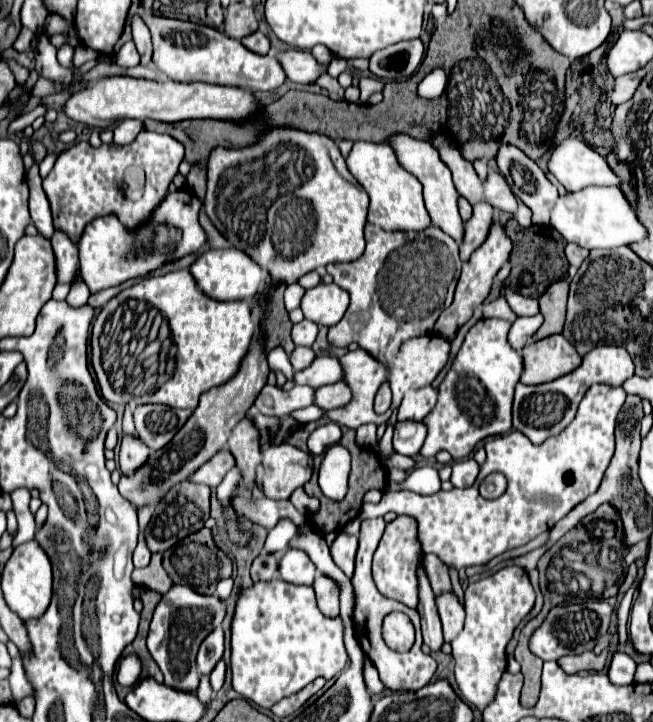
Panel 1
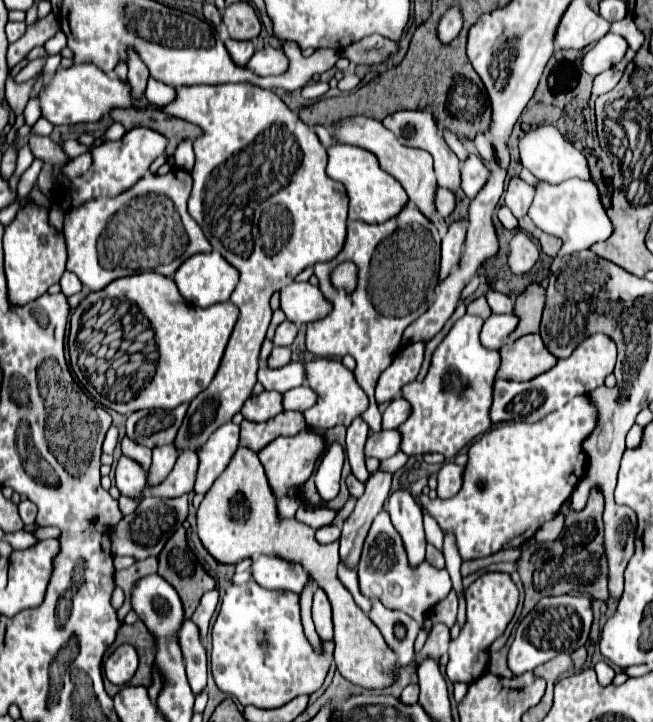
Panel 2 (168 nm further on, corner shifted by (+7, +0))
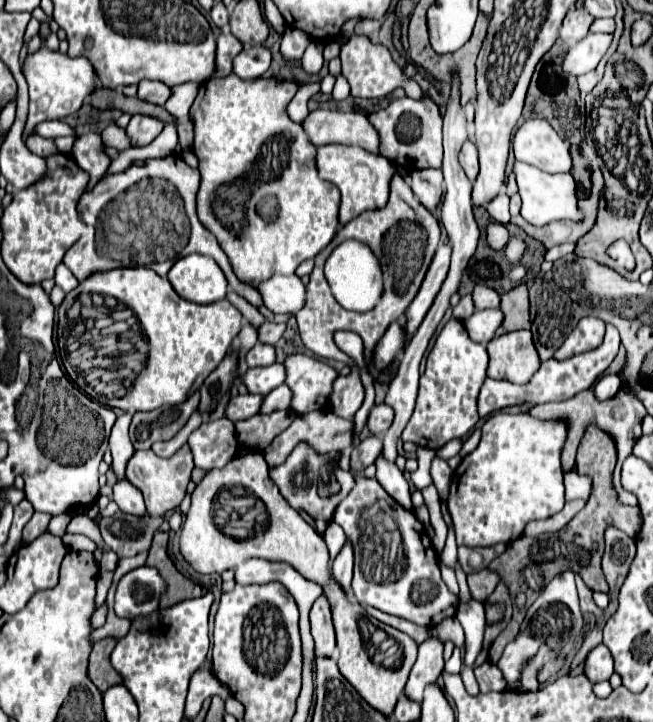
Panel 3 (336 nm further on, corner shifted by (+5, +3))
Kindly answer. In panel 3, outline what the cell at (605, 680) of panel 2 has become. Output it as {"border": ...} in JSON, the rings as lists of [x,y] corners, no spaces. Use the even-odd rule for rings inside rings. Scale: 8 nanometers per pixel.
{"border":[[[597,645],[585,659],[585,675],[593,681],[593,683],[599,683],[599,681],[605,681],[613,675],[613,659],[611,659],[611,653],[605,645]]]}

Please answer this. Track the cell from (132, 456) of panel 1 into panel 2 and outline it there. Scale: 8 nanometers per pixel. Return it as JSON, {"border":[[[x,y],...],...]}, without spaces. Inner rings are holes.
{"border":[[[121,456],[117,464],[117,488],[121,496],[127,498],[143,498],[143,488],[145,488],[145,474],[139,464],[129,460],[127,456]]]}

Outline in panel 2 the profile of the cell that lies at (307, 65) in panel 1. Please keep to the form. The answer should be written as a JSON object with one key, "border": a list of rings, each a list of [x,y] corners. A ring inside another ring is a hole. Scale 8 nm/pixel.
{"border":[[[267,46],[267,48],[257,50],[245,66],[257,76],[283,74],[287,70],[287,56],[283,56],[281,50]]]}

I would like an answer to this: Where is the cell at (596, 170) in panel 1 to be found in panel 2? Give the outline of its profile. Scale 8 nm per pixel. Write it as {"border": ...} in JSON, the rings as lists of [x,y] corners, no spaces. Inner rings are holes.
{"border":[[[545,124],[545,126],[539,126],[527,132],[519,142],[519,156],[521,156],[521,164],[539,180],[547,180],[551,184],[559,184],[569,178],[589,180],[589,168],[587,168],[585,154],[577,150],[571,142],[567,142],[563,134],[551,124]]]}

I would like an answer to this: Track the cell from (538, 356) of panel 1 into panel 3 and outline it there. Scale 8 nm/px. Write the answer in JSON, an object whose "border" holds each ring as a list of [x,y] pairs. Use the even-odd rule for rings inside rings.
{"border":[[[513,331],[495,337],[487,345],[487,351],[491,357],[487,377],[491,379],[505,379],[523,385],[541,365],[529,331]]]}

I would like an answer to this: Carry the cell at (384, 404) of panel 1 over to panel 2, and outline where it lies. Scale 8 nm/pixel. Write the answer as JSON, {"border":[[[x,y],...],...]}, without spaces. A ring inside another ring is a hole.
{"border":[[[407,204],[399,216],[383,224],[367,224],[353,220],[347,224],[347,238],[343,250],[329,262],[315,264],[315,276],[319,278],[319,290],[333,304],[333,310],[323,318],[307,324],[305,346],[315,356],[353,356],[357,366],[353,370],[357,384],[369,398],[369,408],[361,418],[373,432],[379,432],[379,410],[375,402],[375,384],[381,372],[393,362],[401,344],[401,334],[427,308],[427,292],[431,280],[439,272],[439,232],[431,220],[427,220],[415,204]],[[343,260],[355,260],[359,266],[359,288],[355,296],[343,296],[335,292],[329,282],[331,268]]]}

